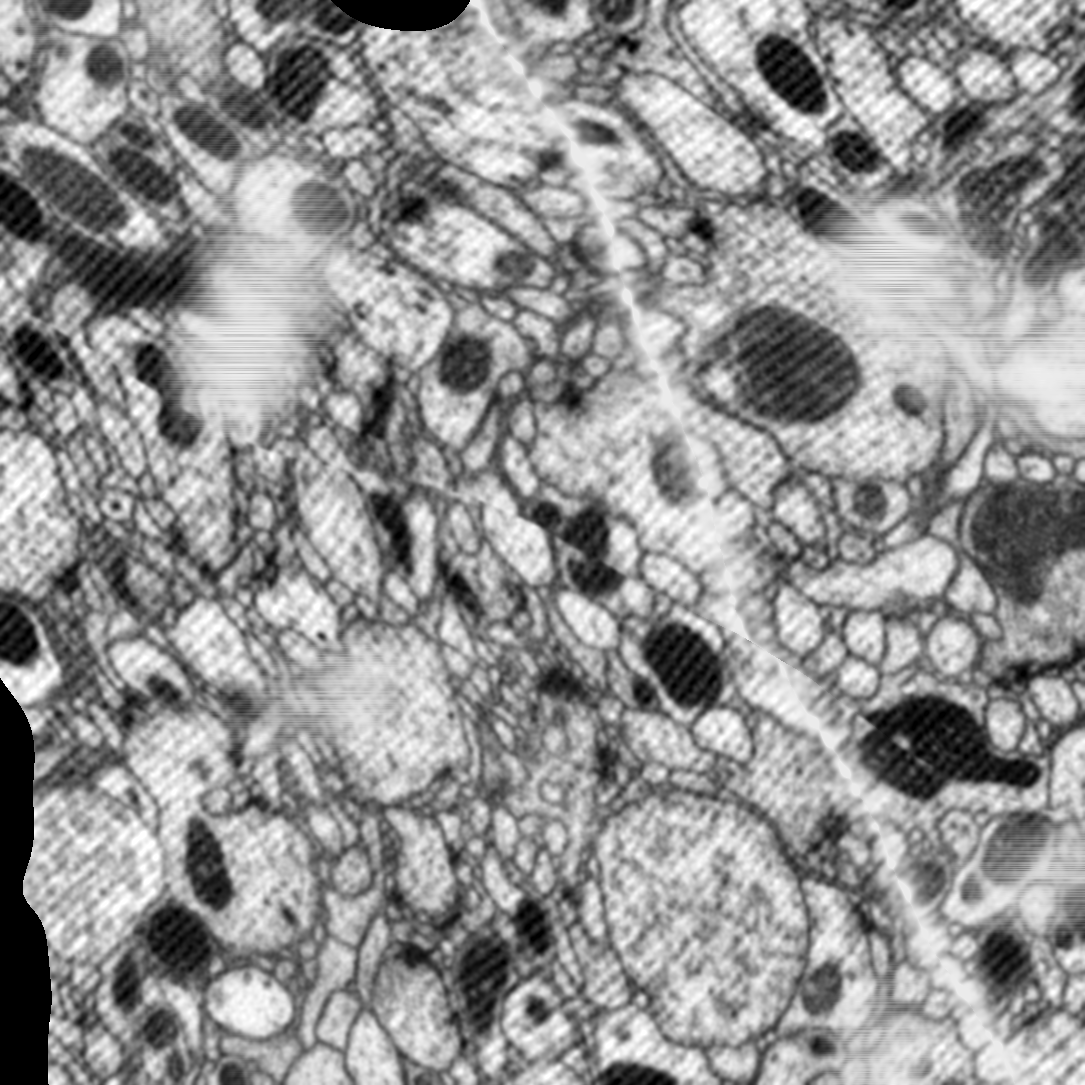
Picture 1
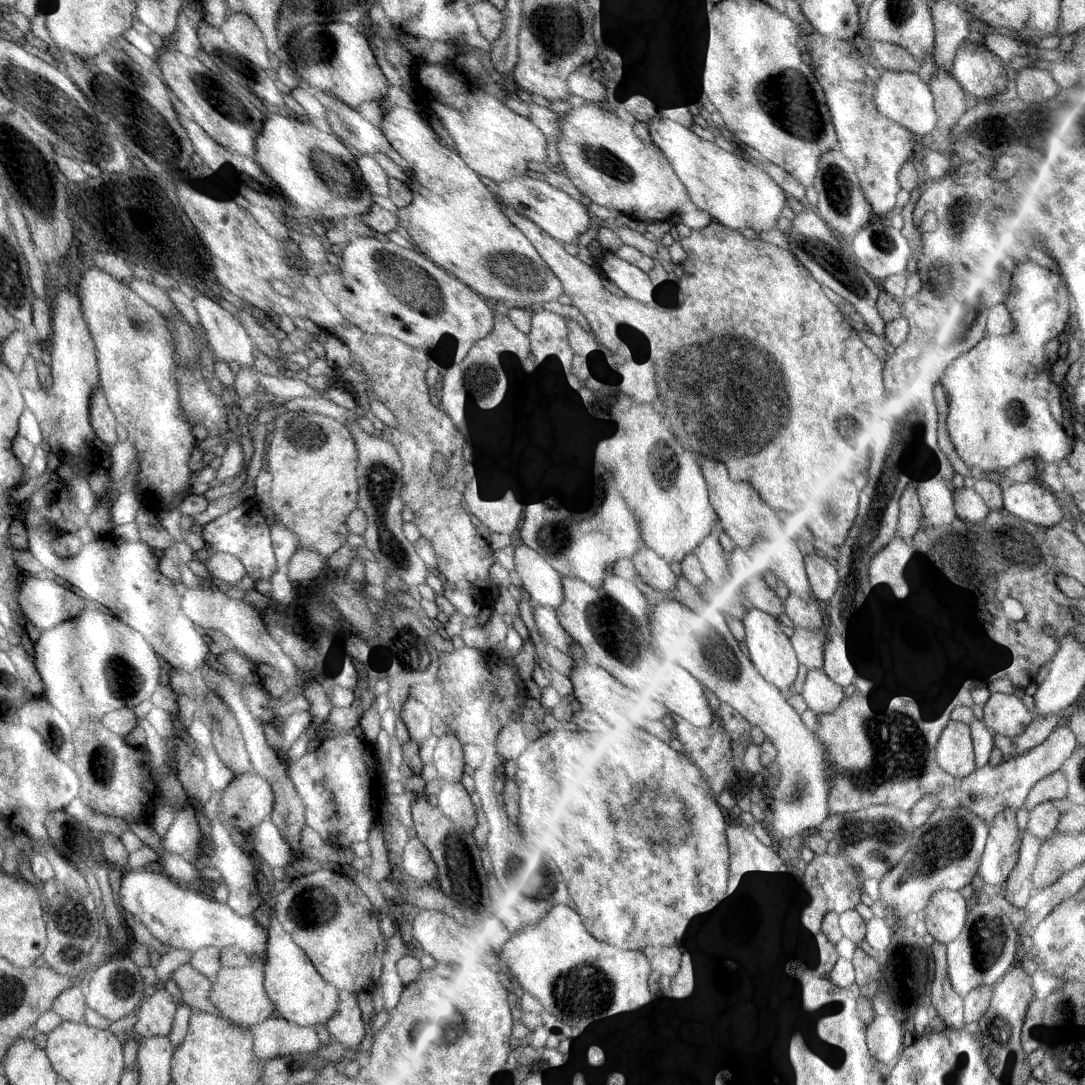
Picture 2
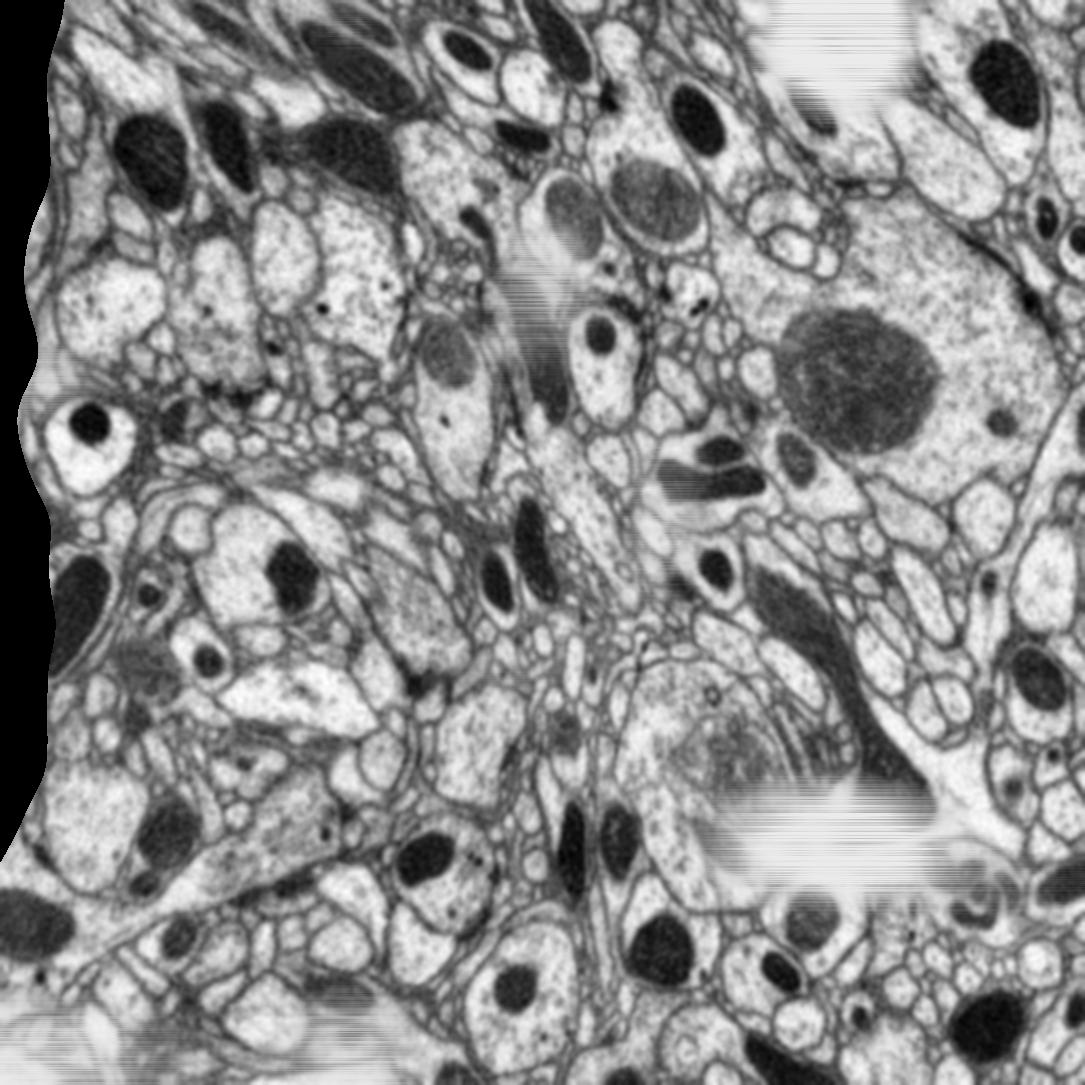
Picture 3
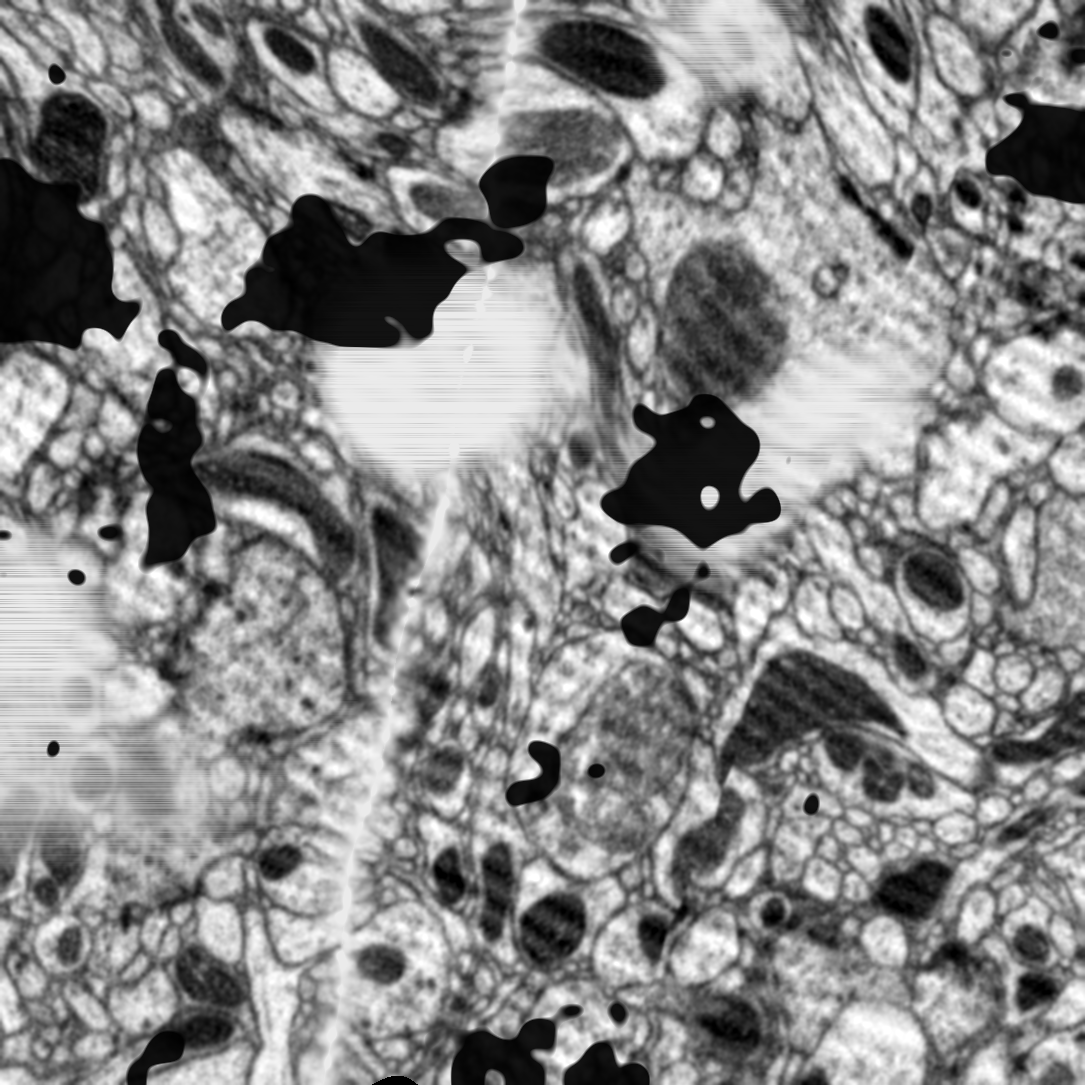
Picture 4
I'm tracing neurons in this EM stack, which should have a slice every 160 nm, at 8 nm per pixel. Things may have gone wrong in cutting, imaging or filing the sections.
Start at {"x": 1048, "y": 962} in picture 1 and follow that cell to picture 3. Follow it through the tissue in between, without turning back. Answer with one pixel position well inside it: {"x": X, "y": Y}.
{"x": 1035, "y": 1081}

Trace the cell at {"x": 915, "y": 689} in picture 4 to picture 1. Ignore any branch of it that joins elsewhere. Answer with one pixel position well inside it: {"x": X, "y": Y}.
{"x": 794, "y": 505}

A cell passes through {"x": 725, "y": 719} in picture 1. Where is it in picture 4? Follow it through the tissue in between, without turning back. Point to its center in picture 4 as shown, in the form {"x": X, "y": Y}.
{"x": 698, "y": 623}

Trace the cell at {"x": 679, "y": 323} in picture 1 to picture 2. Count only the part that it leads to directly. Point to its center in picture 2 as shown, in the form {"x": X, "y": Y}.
{"x": 638, "y": 378}

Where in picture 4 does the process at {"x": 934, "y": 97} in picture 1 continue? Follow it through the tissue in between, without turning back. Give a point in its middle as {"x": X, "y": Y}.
{"x": 957, "y": 60}

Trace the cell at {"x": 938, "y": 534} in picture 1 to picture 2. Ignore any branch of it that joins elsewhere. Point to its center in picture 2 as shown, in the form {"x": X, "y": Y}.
{"x": 910, "y": 511}

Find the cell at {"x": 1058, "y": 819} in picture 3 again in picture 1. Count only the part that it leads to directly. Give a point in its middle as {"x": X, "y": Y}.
{"x": 1005, "y": 724}

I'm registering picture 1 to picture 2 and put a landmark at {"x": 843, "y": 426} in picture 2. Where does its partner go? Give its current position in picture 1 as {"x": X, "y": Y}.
{"x": 899, "y": 397}

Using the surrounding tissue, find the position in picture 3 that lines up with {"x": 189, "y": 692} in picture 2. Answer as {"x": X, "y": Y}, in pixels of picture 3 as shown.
{"x": 354, "y": 619}

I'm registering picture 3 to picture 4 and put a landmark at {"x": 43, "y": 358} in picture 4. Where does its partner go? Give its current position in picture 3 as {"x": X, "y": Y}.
{"x": 126, "y": 365}

